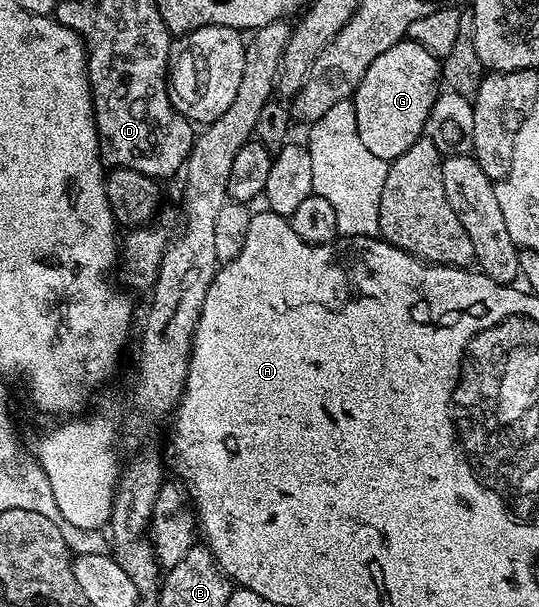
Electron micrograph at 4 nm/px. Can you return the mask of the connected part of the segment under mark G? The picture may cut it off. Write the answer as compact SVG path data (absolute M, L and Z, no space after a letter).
M406 38L373 60L353 97L361 142L377 158L388 162L405 152L424 133L427 118L441 86L438 57Z

